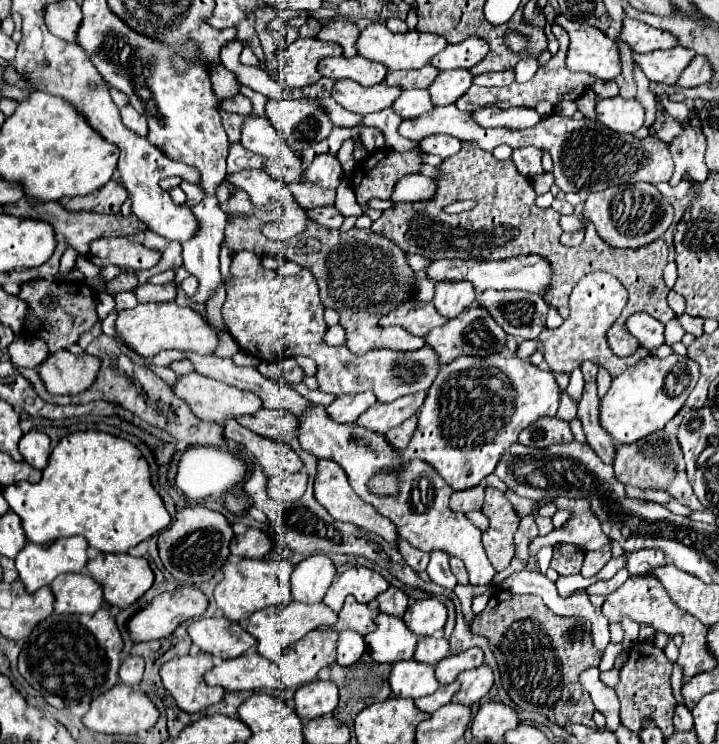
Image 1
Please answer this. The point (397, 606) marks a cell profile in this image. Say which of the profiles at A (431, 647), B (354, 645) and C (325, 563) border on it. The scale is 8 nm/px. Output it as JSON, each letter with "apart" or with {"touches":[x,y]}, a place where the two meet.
{"A":"apart","B":"apart","C":"apart"}

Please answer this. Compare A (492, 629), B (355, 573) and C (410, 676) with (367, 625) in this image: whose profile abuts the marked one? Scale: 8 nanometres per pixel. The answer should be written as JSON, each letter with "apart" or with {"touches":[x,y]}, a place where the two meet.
{"A":"apart","B":{"touches":[354,598]},"C":"apart"}

